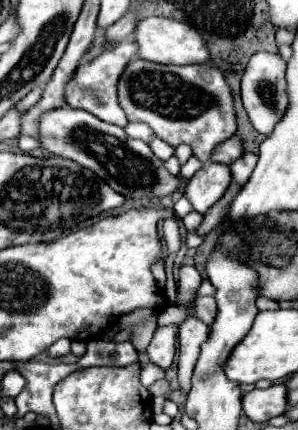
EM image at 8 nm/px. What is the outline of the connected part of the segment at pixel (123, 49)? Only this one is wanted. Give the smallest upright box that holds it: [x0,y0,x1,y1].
[64,41,136,127]

